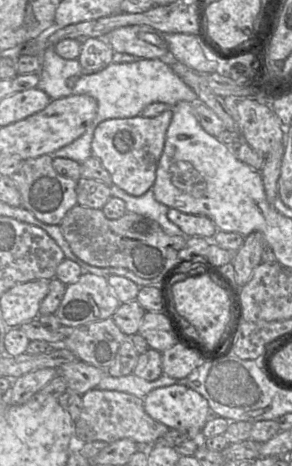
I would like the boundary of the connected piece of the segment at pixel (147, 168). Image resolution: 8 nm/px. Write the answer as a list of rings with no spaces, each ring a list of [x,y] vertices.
[[[171,109],[146,118],[115,118],[101,122],[94,131],[91,150],[110,173],[112,182],[129,195],[139,197],[150,190],[156,178],[156,169],[162,155],[167,129],[173,117]]]

